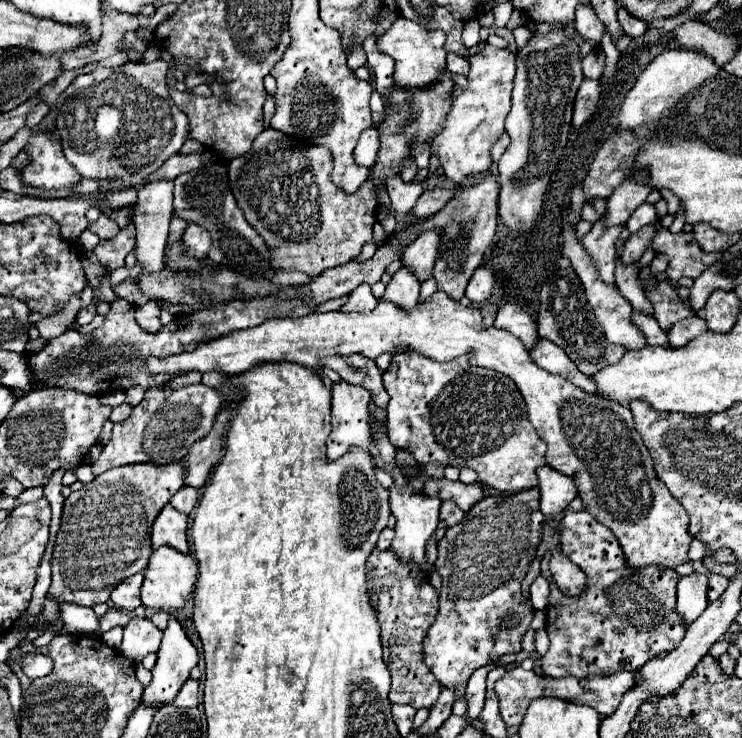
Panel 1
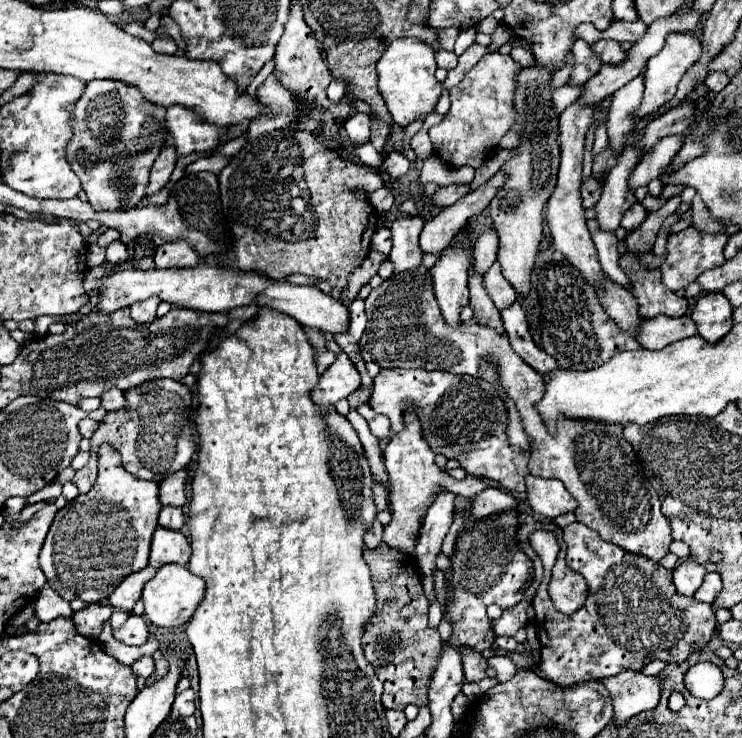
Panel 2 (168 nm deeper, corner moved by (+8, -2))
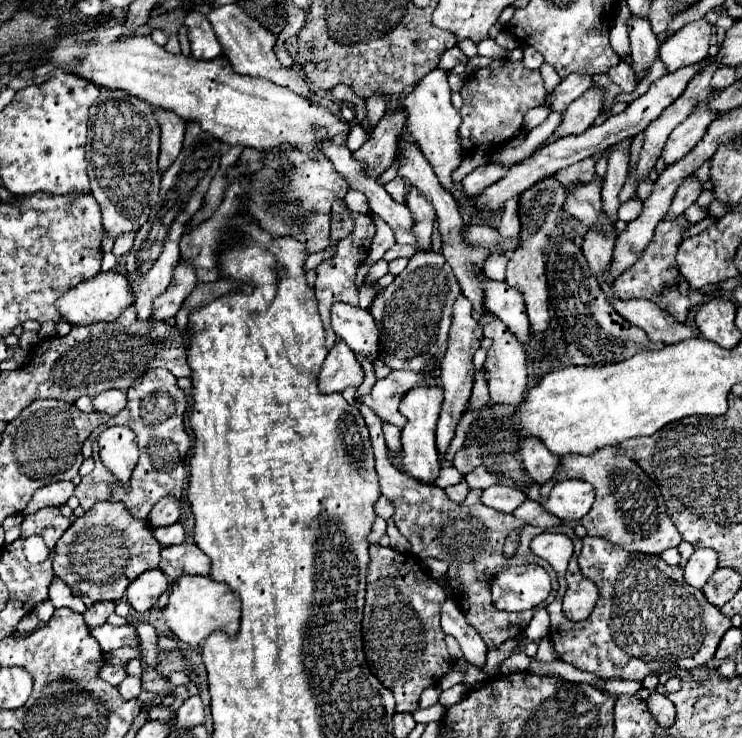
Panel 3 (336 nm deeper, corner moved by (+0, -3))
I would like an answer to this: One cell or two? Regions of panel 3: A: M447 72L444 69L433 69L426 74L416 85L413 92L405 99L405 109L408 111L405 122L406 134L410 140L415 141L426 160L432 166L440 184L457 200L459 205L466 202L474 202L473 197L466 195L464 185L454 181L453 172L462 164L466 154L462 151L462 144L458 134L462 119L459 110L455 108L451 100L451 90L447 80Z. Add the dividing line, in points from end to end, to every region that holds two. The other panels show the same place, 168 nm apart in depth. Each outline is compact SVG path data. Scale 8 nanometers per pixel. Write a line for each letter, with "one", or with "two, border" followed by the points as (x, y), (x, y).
A: one

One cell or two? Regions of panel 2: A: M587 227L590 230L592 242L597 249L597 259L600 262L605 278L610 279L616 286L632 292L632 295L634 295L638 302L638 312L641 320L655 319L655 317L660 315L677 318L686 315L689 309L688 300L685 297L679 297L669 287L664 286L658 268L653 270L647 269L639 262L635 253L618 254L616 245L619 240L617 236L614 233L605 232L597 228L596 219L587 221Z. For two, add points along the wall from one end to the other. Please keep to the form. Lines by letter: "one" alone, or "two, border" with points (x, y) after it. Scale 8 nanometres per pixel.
A: two, border (621, 255), (618, 262), (630, 279), (631, 291)

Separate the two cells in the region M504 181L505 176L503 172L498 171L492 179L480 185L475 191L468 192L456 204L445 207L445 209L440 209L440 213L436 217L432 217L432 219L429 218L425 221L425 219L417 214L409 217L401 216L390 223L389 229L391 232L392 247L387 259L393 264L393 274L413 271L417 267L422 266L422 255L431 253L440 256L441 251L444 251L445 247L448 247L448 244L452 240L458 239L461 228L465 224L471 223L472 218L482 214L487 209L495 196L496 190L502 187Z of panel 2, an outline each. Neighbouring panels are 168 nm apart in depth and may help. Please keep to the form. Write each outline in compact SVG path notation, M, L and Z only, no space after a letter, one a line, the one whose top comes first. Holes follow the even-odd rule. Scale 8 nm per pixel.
M498 171L492 179L475 191L468 192L456 204L440 209L436 217L426 220L419 236L421 254L431 253L440 256L441 251L444 251L452 240L458 239L461 228L487 209L496 190L502 187L504 181L503 172Z
M419 214L401 216L389 225L392 247L387 259L393 264L393 274L413 271L422 266L419 236L425 219Z

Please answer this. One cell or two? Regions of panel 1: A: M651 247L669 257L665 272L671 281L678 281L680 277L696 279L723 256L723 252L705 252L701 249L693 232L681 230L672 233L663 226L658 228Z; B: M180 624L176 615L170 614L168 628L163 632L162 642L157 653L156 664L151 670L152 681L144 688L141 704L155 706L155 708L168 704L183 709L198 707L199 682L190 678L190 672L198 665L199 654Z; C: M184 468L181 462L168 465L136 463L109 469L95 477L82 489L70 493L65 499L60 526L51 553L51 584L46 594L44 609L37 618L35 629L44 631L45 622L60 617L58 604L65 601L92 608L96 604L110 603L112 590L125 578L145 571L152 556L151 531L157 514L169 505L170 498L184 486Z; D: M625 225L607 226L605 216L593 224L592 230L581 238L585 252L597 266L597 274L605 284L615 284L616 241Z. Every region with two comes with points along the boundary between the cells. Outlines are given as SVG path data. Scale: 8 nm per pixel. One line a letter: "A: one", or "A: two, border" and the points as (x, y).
A: one
B: two, border (189, 677), (176, 693), (172, 701), (173, 703)
C: one
D: one

